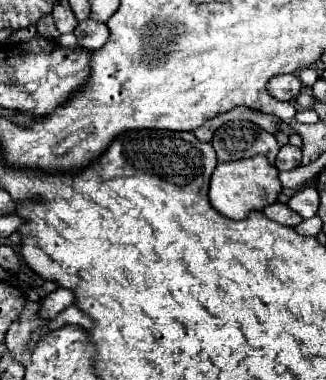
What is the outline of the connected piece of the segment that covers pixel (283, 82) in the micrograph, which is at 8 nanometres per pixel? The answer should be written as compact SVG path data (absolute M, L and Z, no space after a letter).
M292 73L292 75L276 75L268 83L270 95L280 99L280 101L294 101L298 97L300 89L302 89L302 81L298 79L296 73Z

